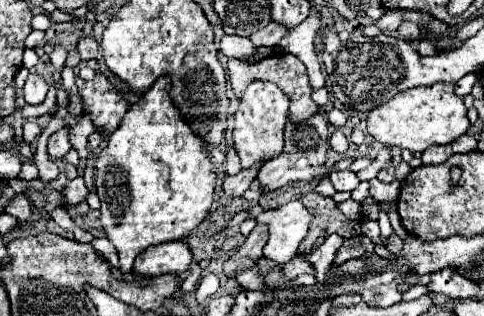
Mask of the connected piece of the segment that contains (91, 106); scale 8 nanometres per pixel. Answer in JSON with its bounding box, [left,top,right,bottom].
[75,60,127,138]

